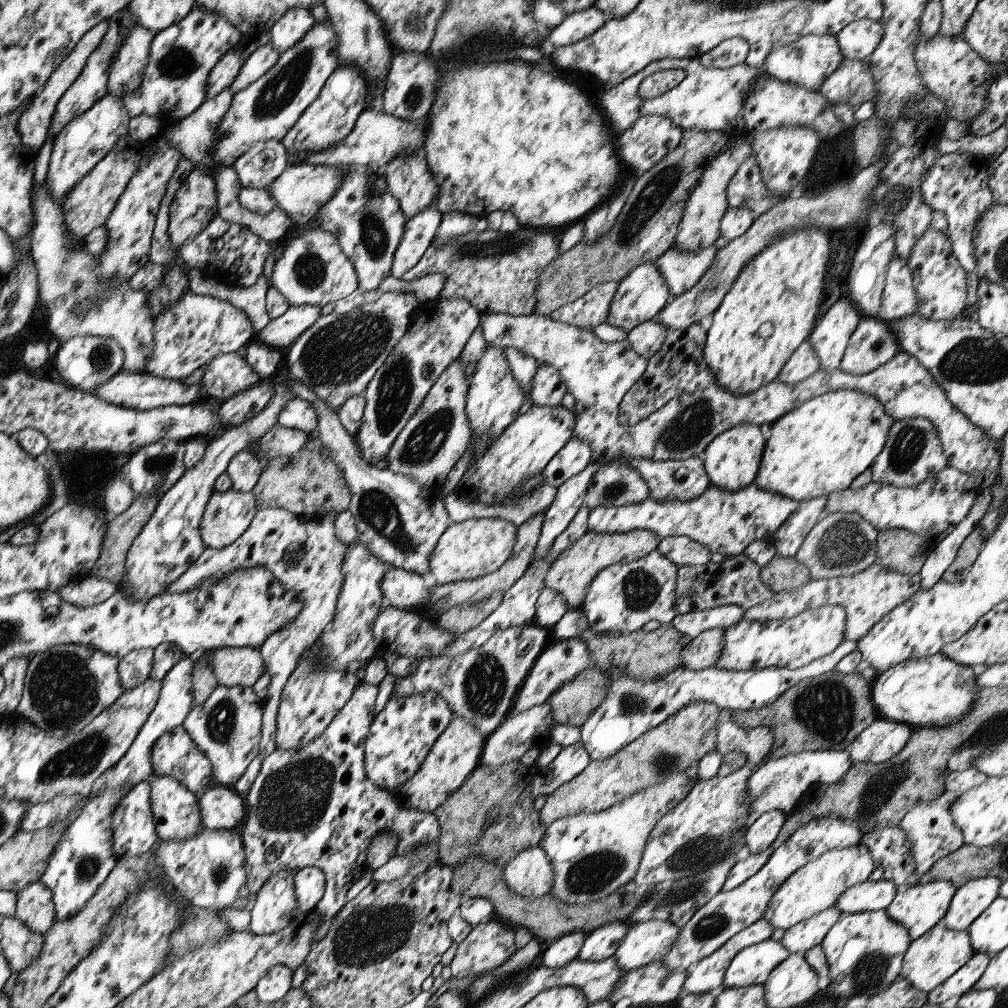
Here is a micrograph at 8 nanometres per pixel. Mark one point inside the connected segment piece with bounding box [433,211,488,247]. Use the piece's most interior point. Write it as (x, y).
(454, 223)

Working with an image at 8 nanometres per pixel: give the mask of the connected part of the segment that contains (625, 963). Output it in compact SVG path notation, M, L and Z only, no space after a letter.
M650 920L630 925L613 958L622 972L662 961L678 937L680 928L669 921Z

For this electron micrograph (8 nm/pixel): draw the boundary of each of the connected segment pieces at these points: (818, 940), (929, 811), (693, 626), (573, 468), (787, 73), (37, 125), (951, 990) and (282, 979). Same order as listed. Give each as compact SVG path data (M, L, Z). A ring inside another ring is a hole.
M834 905L788 928L780 942L790 953L802 952L805 954L823 942L828 930L832 929L840 916L842 912Z
M945 791L938 799L930 803L917 805L902 817L898 827L905 833L906 841L909 843L909 852L915 863L915 874L923 877L918 883L926 881L925 878L930 868L943 857L953 854L964 843L963 833L954 823L951 807L959 798L958 793Z
M725 605L704 611L684 611L671 621L678 633L688 640L697 638L702 632L711 629L724 629L736 625L745 616L745 610L737 605Z
M576 432L573 438L548 462L541 473L545 484L560 487L566 480L577 476L591 462L590 444L580 440Z
M808 34L792 43L772 49L762 70L775 80L790 82L810 91L818 91L825 79L840 67L843 59L834 35Z
M103 21L102 23L99 23L81 39L80 44L73 53L65 58L65 61L61 63L61 67L53 74L53 77L48 79L43 90L39 94L35 94L31 100L32 104L30 104L28 109L21 114L20 122L18 122L18 132L20 132L22 142L24 142L25 146L28 146L32 151L38 153L40 148L44 145L44 138L48 136L52 118L55 116L60 98L62 98L62 96L74 85L74 82L81 76L88 56L91 56L92 52L96 51L102 38L107 34L107 22L108 21Z
M976 953L965 966L962 966L953 976L950 976L943 984L936 986L928 994L926 1004L935 1006L952 1005L955 999L974 989L976 982L985 974L990 960L986 954Z
M285 965L274 966L256 986L255 992L260 1002L273 1004L281 1001L292 989L293 970Z

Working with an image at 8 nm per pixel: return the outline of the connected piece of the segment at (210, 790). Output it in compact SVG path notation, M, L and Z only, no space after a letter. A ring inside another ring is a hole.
M210 784L196 796L205 829L239 830L245 818L245 803L234 790Z

